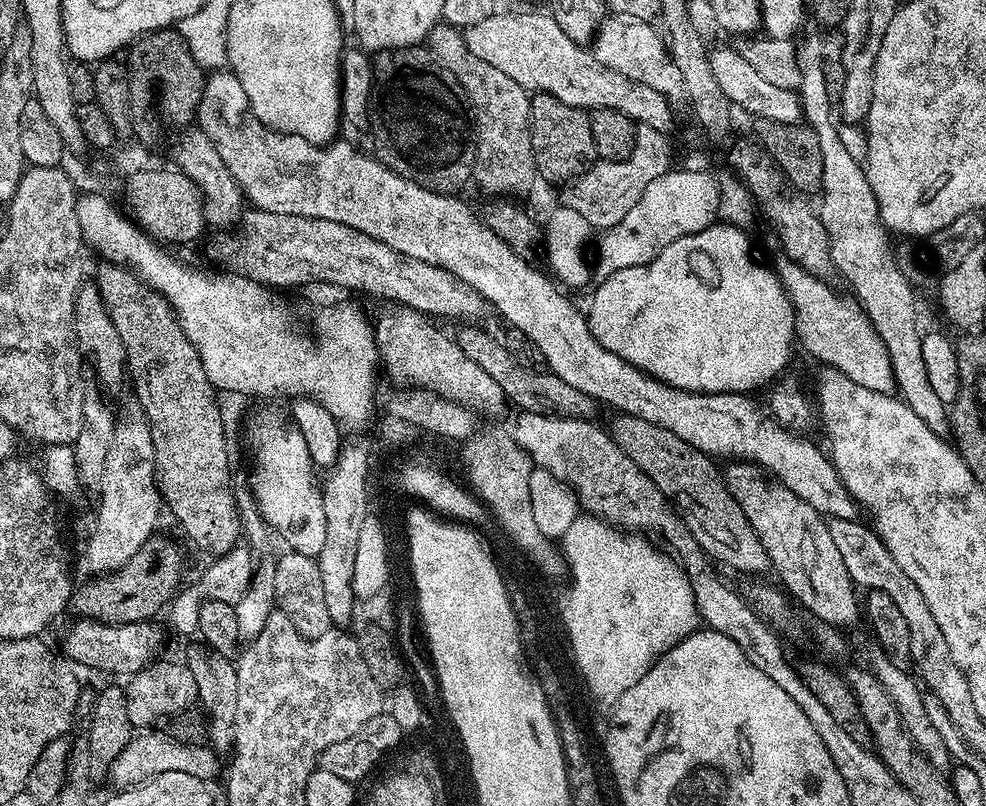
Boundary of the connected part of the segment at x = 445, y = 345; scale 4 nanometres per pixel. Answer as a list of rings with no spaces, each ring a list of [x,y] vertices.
[[[392,306],[389,312],[380,316],[380,325],[375,325],[376,347],[379,359],[392,372],[404,372],[409,385],[420,390],[444,396],[456,404],[471,408],[473,413],[496,412],[505,407],[506,401],[502,390],[498,390],[498,382],[482,370],[482,366],[470,362],[466,354],[456,345],[455,339],[448,336],[440,328],[435,328],[433,321],[423,312],[415,312],[412,308]]]

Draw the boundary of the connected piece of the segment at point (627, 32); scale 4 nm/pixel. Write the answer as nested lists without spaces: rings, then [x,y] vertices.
[[[628,12],[609,15],[596,32],[594,51],[598,62],[602,62],[602,66],[610,66],[610,70],[618,70],[618,74],[626,74],[646,86],[654,86],[654,90],[668,97],[669,101],[683,101],[682,73],[670,58],[665,37],[652,28],[655,27],[649,21],[634,18]]]

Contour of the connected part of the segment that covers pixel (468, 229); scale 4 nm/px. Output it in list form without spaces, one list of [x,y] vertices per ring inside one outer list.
[[[216,70],[207,75],[203,96],[197,108],[196,124],[214,142],[222,162],[226,163],[226,168],[234,175],[245,199],[251,205],[270,214],[290,214],[302,218],[326,218],[326,222],[342,222],[342,226],[354,226],[354,230],[362,230],[362,234],[370,234],[370,238],[384,242],[386,246],[410,258],[418,258],[422,262],[445,268],[447,272],[470,285],[491,307],[493,304],[500,311],[501,318],[509,324],[509,329],[526,334],[528,341],[539,350],[547,371],[562,378],[562,382],[574,386],[574,390],[582,390],[582,394],[601,405],[609,404],[616,408],[612,410],[617,413],[654,422],[654,426],[662,426],[678,434],[682,442],[694,446],[708,456],[732,456],[728,458],[758,465],[769,477],[786,486],[786,490],[794,490],[794,494],[798,494],[802,502],[810,502],[810,506],[814,506],[814,510],[818,510],[825,518],[857,519],[857,502],[850,490],[846,490],[838,470],[823,447],[815,448],[810,441],[800,437],[803,435],[776,423],[761,405],[760,409],[752,401],[751,395],[739,392],[683,392],[681,388],[672,388],[669,384],[656,380],[630,362],[618,358],[618,354],[606,350],[588,328],[587,315],[581,309],[579,312],[547,275],[544,277],[538,269],[524,261],[521,253],[514,251],[502,238],[498,238],[498,234],[494,234],[494,230],[490,230],[481,217],[479,220],[459,200],[459,195],[426,190],[402,178],[367,151],[359,152],[352,144],[311,144],[301,136],[288,136],[284,132],[276,132],[273,128],[266,127],[253,114],[242,82],[230,70]]]

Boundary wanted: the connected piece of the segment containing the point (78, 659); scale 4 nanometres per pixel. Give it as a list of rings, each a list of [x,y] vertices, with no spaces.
[[[76,618],[64,632],[59,651],[73,664],[113,672],[116,676],[131,678],[157,659],[160,648],[160,628],[151,619],[132,624],[100,623],[98,619]]]

